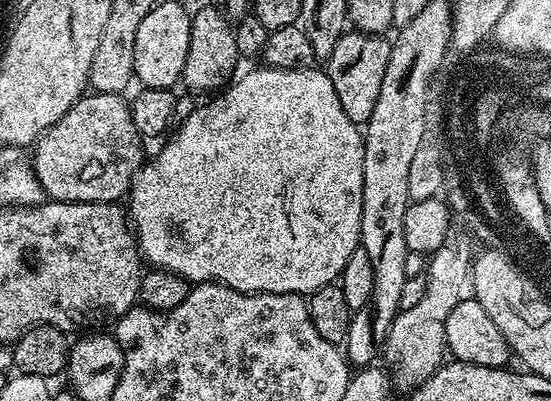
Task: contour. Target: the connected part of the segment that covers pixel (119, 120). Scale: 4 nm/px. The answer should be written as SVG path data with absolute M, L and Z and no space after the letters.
M113 93L84 94L71 106L69 113L57 121L57 125L35 140L33 170L48 200L57 203L119 203L130 192L135 174L145 162L145 140L137 133L137 125L133 125L130 102L123 98L122 94Z

